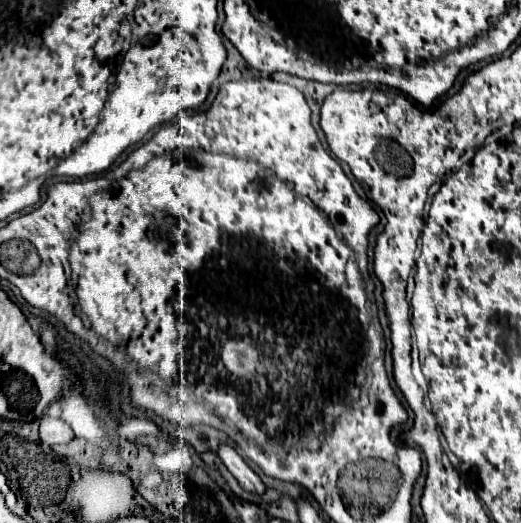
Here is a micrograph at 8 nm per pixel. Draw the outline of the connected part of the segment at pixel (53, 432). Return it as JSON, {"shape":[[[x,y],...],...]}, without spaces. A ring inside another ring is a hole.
{"shape":[[[44,416],[42,424],[40,424],[40,438],[42,438],[44,444],[52,446],[52,444],[68,444],[76,436],[74,436],[72,428],[64,420]]]}

